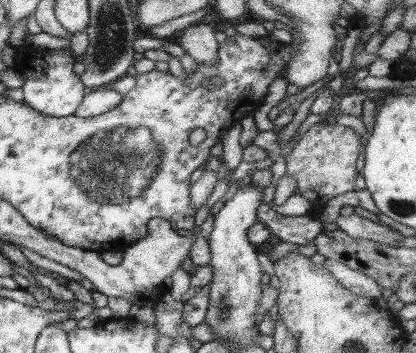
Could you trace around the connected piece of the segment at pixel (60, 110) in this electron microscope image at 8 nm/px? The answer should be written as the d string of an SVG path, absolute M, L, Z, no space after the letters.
M22 45L20 51L28 53L30 61L28 61L28 69L20 71L20 75L24 77L24 83L18 87L22 91L22 103L26 103L28 107L36 109L42 115L48 117L68 117L74 115L74 111L78 109L78 105L84 99L84 83L82 79L74 73L74 63L76 63L76 55L70 49L64 49L62 53L50 51L50 49L40 49L40 47L32 47L32 45Z

